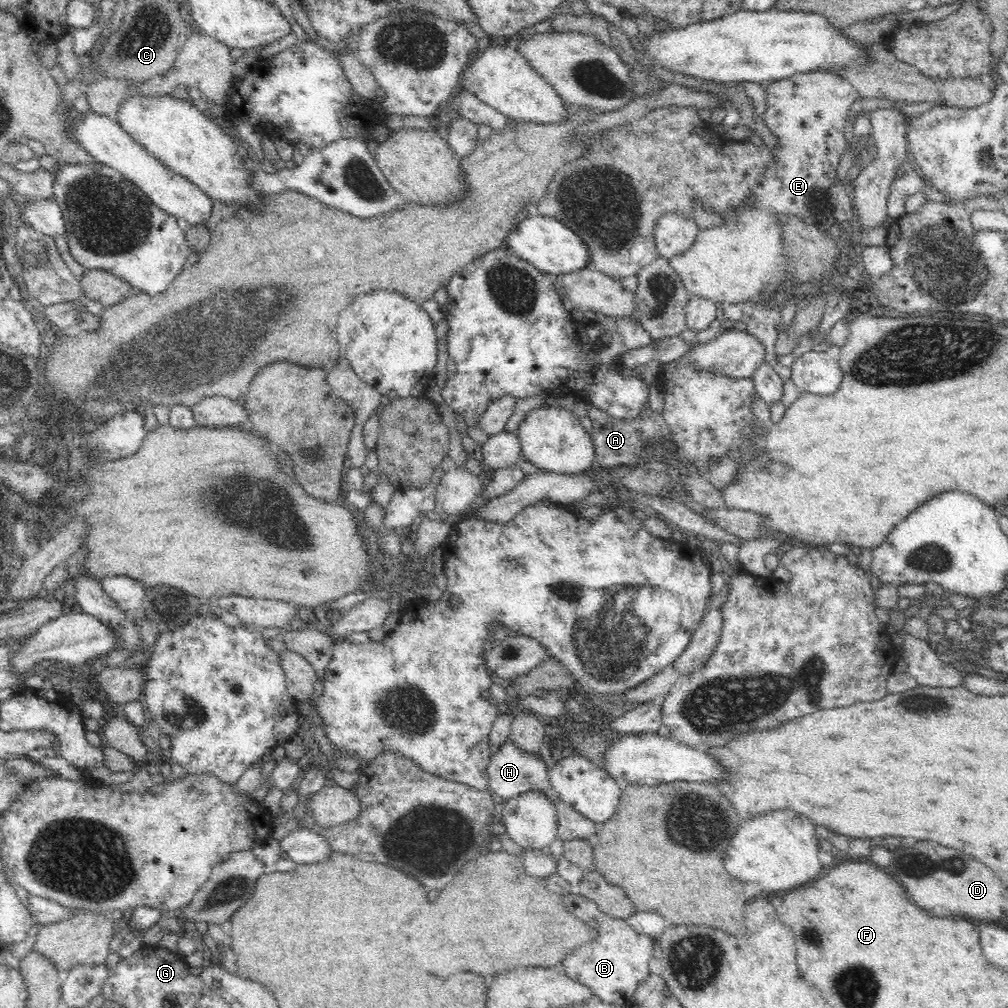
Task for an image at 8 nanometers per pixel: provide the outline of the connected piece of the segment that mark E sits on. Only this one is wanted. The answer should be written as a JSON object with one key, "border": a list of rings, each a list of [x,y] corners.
{"border":[[[828,70],[796,73],[779,81],[770,81],[764,87],[767,93],[767,110],[763,114],[763,120],[781,147],[772,148],[773,164],[754,184],[754,188],[750,188],[745,200],[752,201],[750,209],[737,210],[736,215],[730,215],[718,227],[699,230],[696,242],[688,250],[669,259],[673,271],[691,295],[700,295],[715,303],[733,305],[770,298],[776,294],[780,280],[795,280],[784,254],[784,229],[777,216],[794,215],[810,222],[812,215],[818,216],[829,210],[827,198],[830,194],[827,190],[836,182],[837,168],[847,144],[845,127],[853,116],[851,107],[859,97],[854,86]]]}

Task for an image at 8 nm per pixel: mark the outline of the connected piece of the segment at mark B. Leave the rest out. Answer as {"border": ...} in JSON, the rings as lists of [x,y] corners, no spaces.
{"border":[[[578,891],[561,895],[561,898],[574,916],[598,928],[596,940],[582,944],[564,958],[564,972],[572,980],[586,984],[599,1001],[634,1007],[637,986],[649,975],[648,962],[652,958],[652,948],[658,946],[656,940],[636,932],[627,923],[627,919],[604,914],[593,900],[580,895]]]}

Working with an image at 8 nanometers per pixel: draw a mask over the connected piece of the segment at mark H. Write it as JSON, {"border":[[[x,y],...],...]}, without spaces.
{"border":[[[509,740],[504,742],[504,744],[493,753],[487,768],[487,773],[490,792],[499,803],[523,792],[528,792],[528,790],[544,791],[546,796],[551,799],[559,798],[559,795],[554,788],[552,788],[551,782],[549,781],[549,770],[546,769],[544,761],[542,761],[540,757],[537,757],[537,754],[525,754],[525,752],[519,750],[519,748]]]}

